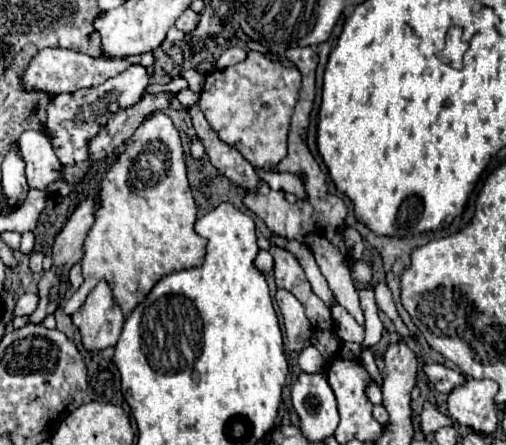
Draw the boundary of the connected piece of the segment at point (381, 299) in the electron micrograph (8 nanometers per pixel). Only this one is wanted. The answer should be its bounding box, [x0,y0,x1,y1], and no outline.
[375,281,409,337]

